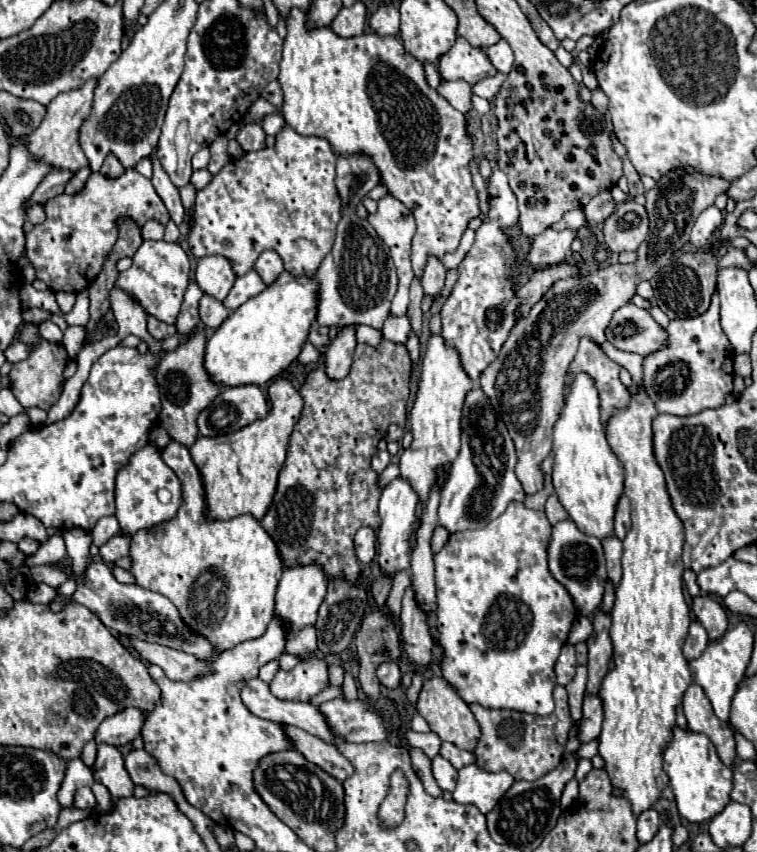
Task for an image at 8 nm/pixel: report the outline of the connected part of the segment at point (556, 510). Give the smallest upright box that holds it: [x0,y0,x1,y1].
[545,493,569,525]

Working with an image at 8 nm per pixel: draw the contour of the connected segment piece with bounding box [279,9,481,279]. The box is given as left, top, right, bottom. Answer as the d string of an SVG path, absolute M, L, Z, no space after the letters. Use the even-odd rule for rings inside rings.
M293 9L287 19L287 37L283 43L279 73L279 83L285 95L281 113L291 129L299 131L299 135L327 139L337 155L371 155L371 161L379 171L381 185L385 185L391 195L409 207L417 221L411 259L413 273L421 279L427 259L431 255L443 259L445 253L455 253L469 221L481 213L469 171L475 151L467 133L465 115L453 109L435 89L427 85L423 65L403 51L397 37L363 33L359 37L341 39L329 27L309 31L305 29L305 21L307 15L299 9Z

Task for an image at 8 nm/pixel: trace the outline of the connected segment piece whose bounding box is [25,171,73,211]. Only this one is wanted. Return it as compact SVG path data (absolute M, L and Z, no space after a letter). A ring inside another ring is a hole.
M51 171L51 175L45 175L43 183L39 183L39 187L33 191L31 199L27 199L25 211L39 201L47 201L47 199L63 193L63 187L65 187L65 183L69 181L71 175L73 175L71 171Z

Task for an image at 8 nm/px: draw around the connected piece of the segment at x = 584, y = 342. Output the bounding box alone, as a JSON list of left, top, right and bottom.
[565,337,631,429]

